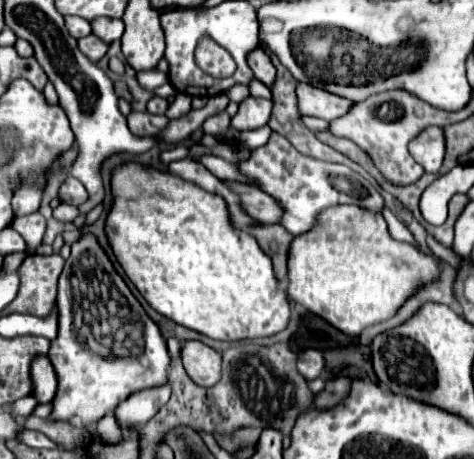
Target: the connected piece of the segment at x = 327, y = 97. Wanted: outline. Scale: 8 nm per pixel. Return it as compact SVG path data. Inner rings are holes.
M308 83L296 85L296 97L298 97L298 109L302 115L320 117L324 121L332 121L344 115L344 111L348 111L348 105L352 105L348 99Z

